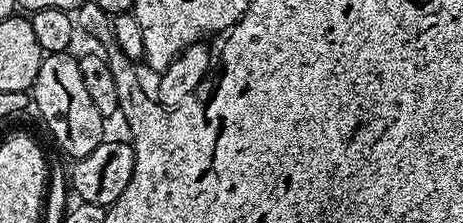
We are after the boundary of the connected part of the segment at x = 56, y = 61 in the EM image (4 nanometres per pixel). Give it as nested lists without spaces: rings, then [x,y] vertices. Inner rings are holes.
[[[54,52],[46,55],[39,66],[39,74],[31,89],[31,100],[37,104],[37,112],[45,119],[51,135],[57,144],[72,158],[80,158],[91,154],[95,146],[106,139],[106,117],[95,110],[95,102],[91,102],[91,94],[87,94],[87,85],[83,83],[83,74],[77,65],[78,57],[69,52]]]

